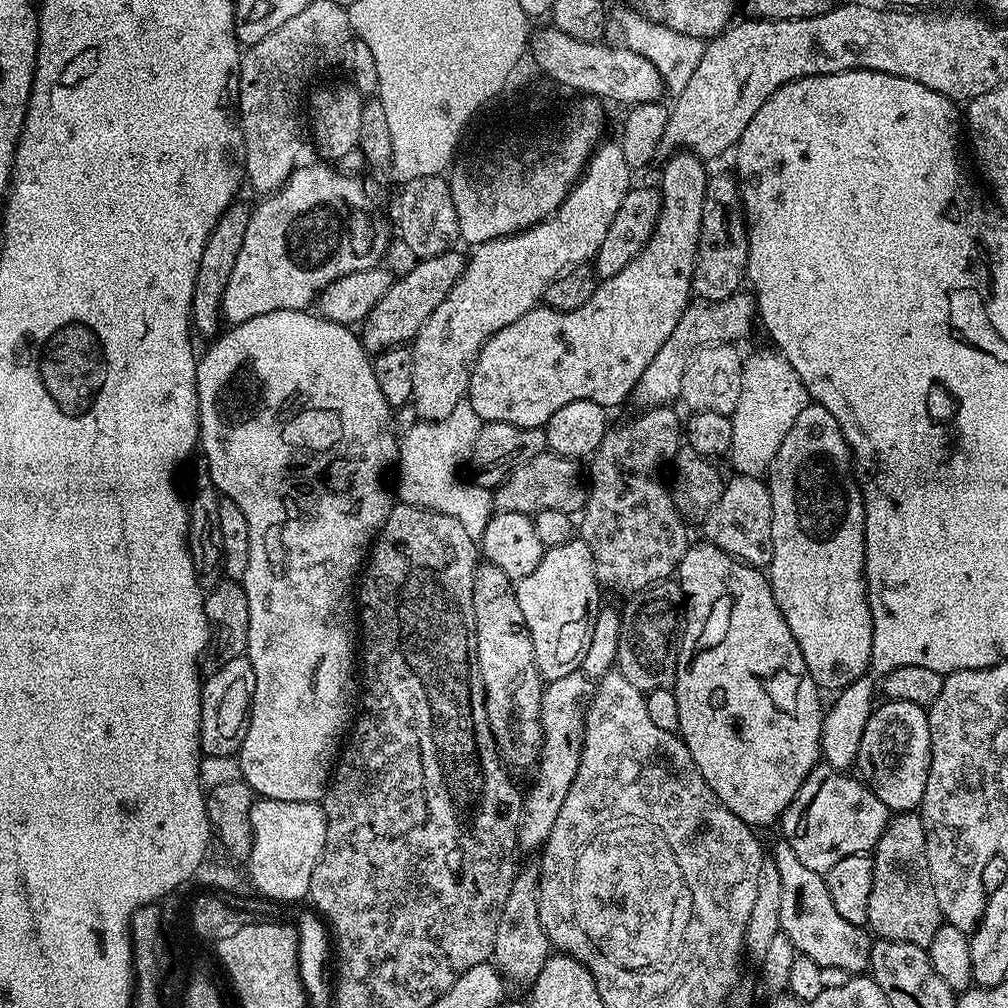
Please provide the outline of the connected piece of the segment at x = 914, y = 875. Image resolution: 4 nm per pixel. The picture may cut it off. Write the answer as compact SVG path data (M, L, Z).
M919 811L902 812L888 821L882 838L878 838L872 857L872 885L870 886L870 910L867 927L879 939L894 942L910 942L919 948L927 948L938 934L942 917L938 898L934 898L934 886L930 882L930 870L926 862L926 830L922 826Z

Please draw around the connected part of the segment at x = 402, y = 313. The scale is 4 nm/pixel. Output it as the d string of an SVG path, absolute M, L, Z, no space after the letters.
M460 250L444 252L440 256L431 256L429 260L420 260L405 276L397 275L393 279L390 290L382 294L382 302L370 310L370 314L362 322L362 343L369 354L385 352L388 348L398 348L415 340L418 330L430 318L432 311L438 307L438 302L450 294L454 282L464 272L465 253Z

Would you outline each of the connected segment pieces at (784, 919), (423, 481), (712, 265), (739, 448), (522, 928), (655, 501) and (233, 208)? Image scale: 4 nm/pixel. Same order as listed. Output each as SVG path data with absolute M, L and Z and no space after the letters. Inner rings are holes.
M782 838L777 839L772 852L770 848L770 858L778 868L782 884L780 931L794 942L797 953L810 958L819 968L837 968L850 974L867 973L873 941L868 940L869 933L861 925L846 922L846 918L834 910L827 879L821 873L802 866L798 854L794 854Z
M465 400L442 420L419 421L401 435L397 445L396 492L399 501L457 518L465 527L466 534L475 541L479 541L489 524L489 518L494 514L494 496L482 486L460 480L460 468L467 465L483 423Z
M709 175L706 198L702 198L702 230L692 275L693 293L701 301L729 300L741 291L748 271L748 227L744 225L744 207L735 175Z
M775 350L756 352L743 357L742 390L738 394L738 406L732 412L732 472L738 476L764 478L770 462L778 454L778 446L786 442L794 418L810 402L806 386L798 378L794 366Z
M532 862L519 869L510 886L510 894L506 894L506 906L502 906L502 914L498 918L498 930L494 938L494 950L491 959L505 981L516 984L530 986L538 978L542 966L546 963L550 955L550 945L548 935L540 921L540 866L539 863Z
M667 405L645 409L638 413L640 415L609 427L591 457L592 480L590 476L588 499L578 516L578 536L586 542L586 546L590 546L596 581L601 589L631 594L669 579L679 569L690 547L689 525L681 518L676 503L672 501L672 490L669 481L664 481L662 470L666 460L673 461L682 446L682 420L673 410Z
M234 202L220 215L214 226L206 246L202 250L202 262L198 262L198 278L194 278L194 298L192 299L191 323L202 335L212 338L221 331L222 313L220 303L226 290L226 282L230 282L230 274L234 274L234 262L238 262L238 250L242 250L242 238L246 238L246 226L252 217L249 205Z

